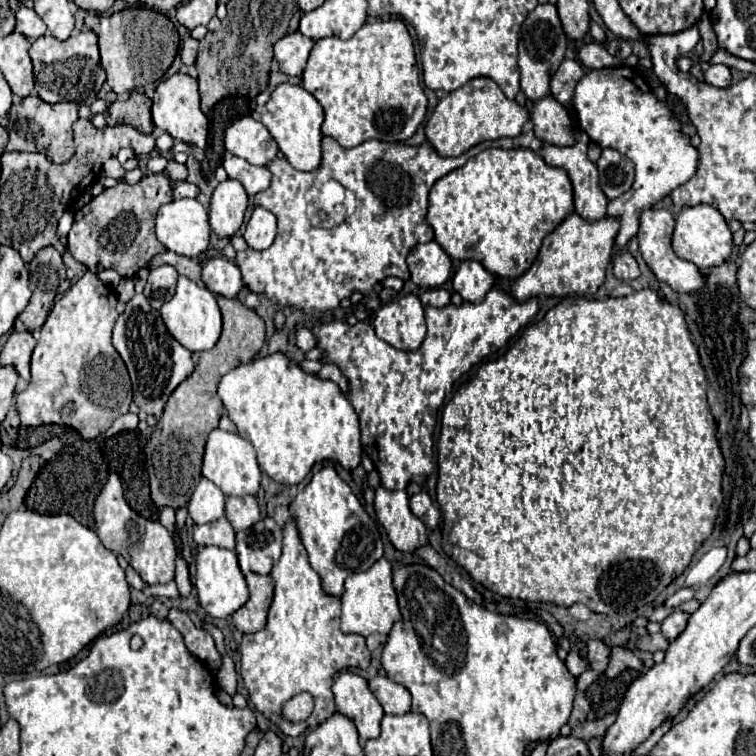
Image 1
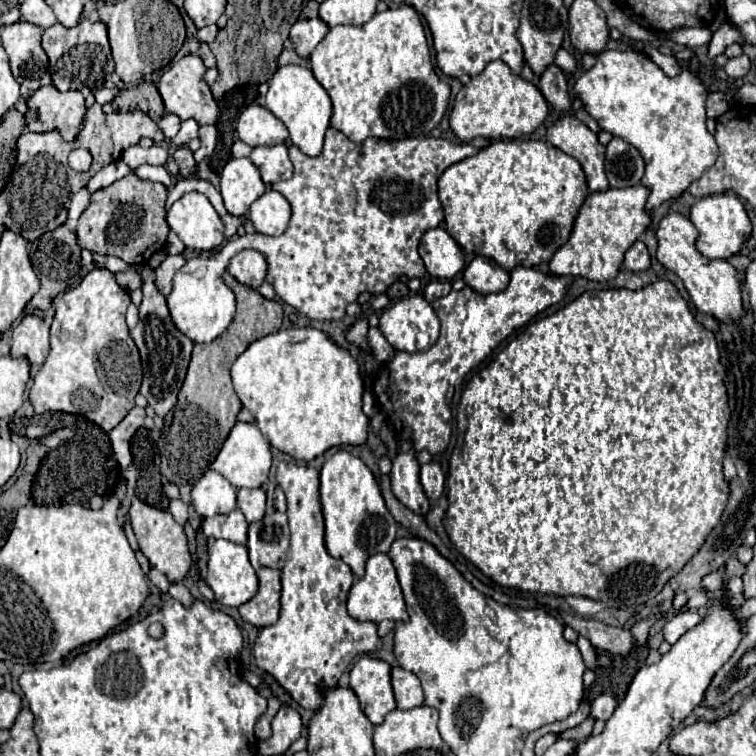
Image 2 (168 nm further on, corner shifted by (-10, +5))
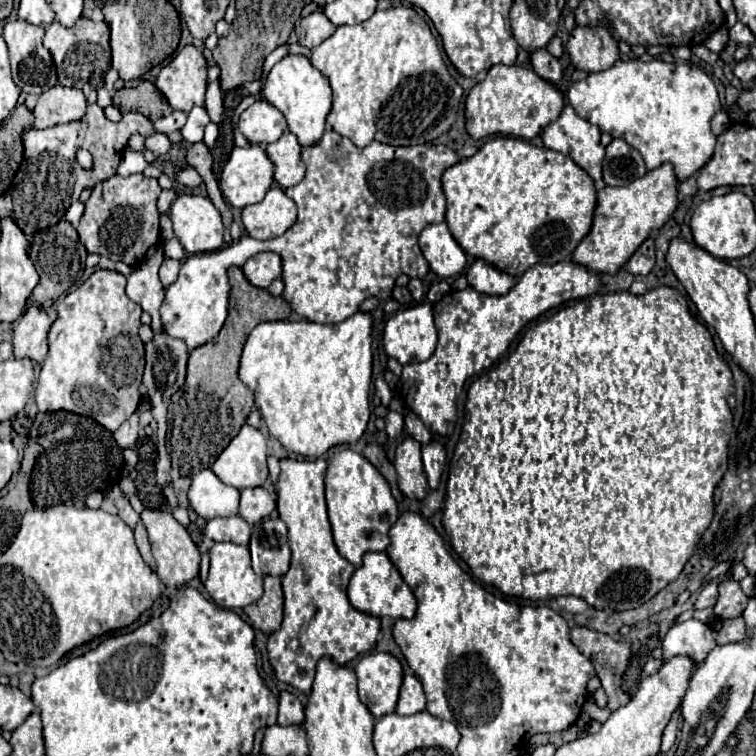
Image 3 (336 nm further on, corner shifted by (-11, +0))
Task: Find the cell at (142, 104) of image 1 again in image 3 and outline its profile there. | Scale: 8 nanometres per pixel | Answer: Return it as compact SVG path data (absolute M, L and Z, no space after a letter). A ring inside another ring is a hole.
M143 81L137 87L117 91L117 95L113 97L113 105L123 113L137 111L149 121L157 121L159 117L173 111L169 101L163 97L163 93L157 93L157 87L151 81Z

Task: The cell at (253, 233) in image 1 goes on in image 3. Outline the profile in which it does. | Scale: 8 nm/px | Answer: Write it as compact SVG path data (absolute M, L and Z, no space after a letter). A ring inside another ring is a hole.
M271 187L263 201L247 205L241 211L241 221L249 237L273 239L283 235L297 219L297 205L281 187Z

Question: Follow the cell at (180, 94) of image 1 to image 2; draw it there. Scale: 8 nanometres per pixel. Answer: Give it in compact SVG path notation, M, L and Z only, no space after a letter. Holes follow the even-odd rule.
M184 56L182 60L174 62L168 70L164 70L160 84L158 84L158 90L162 94L162 100L164 100L168 114L176 114L180 120L194 118L200 126L216 124L219 109L212 94L210 94L206 80L204 80L204 72L206 72L206 68L198 56Z

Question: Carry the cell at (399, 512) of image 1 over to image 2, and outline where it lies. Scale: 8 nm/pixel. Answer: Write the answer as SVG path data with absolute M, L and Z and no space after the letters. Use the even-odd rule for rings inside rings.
M414 450L406 454L398 454L392 462L392 472L390 472L390 486L392 494L404 504L408 510L414 514L428 514L430 502L422 492L420 486L420 466L416 462Z

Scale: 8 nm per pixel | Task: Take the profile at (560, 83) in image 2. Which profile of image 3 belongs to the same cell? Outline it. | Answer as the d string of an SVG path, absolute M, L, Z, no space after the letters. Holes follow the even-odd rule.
M535 49L529 59L531 59L531 65L533 65L533 71L539 77L543 77L543 79L547 79L551 83L559 83L561 63L559 63L557 57L553 57L547 49Z

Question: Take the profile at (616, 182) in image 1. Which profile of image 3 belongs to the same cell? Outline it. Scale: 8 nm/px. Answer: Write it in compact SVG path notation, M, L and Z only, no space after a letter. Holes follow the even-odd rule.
M613 139L605 149L603 159L603 181L613 187L629 185L631 181L643 177L647 167L637 149L633 149L623 139Z

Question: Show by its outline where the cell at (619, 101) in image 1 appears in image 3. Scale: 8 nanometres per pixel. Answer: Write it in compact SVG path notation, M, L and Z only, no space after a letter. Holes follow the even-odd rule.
M617 61L611 69L589 73L585 81L573 83L567 93L569 103L575 111L587 119L589 123L597 125L601 133L609 133L611 137L619 137L635 147L643 159L647 169L655 169L661 163L669 161L675 167L677 179L685 181L697 169L701 169L713 155L715 149L715 135L711 133L709 121L711 117L721 111L719 95L715 83L709 79L705 71L689 63L665 63L665 61Z

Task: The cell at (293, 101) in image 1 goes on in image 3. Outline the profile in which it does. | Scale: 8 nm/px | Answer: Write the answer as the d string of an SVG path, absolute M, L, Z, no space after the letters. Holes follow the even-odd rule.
M289 53L279 63L275 63L267 75L263 95L271 105L275 105L285 115L289 131L295 133L303 147L309 147L321 139L325 129L325 117L331 111L333 93L327 77L319 69L315 69L305 55Z

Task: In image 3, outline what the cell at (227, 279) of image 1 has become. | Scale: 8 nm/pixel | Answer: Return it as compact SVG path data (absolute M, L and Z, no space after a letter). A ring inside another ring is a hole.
M271 251L259 253L243 265L243 271L255 287L269 287L273 279L281 277L281 257Z

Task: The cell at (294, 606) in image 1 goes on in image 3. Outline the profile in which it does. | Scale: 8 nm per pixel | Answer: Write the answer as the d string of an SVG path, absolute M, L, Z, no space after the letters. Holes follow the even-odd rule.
M281 459L281 473L275 483L277 511L289 529L291 569L283 575L285 619L279 631L267 641L269 661L279 681L309 693L315 677L315 665L321 657L333 657L345 665L361 653L375 647L379 635L379 619L351 607L347 599L347 583L355 567L339 555L331 525L327 519L327 505L323 495L327 459L297 461Z

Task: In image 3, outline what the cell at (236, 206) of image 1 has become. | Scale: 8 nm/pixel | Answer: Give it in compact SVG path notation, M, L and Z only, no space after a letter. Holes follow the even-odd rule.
M265 145L233 147L221 173L223 197L237 209L259 203L273 185L273 169L275 165L271 165Z

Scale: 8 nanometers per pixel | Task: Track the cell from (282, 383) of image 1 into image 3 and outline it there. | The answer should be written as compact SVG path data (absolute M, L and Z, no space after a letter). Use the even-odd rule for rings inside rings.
M357 311L347 321L321 325L313 321L265 321L247 337L241 355L239 377L255 391L255 403L275 439L303 457L321 457L329 447L357 443L369 421L369 387L373 369L371 351L373 315Z

